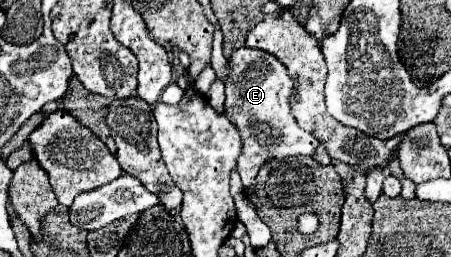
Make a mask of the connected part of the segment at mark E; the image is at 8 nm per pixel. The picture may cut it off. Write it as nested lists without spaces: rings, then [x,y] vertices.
[[[243,46],[231,54],[229,66],[231,76],[225,84],[225,114],[237,124],[245,140],[237,170],[243,186],[249,188],[265,162],[283,160],[287,156],[313,156],[319,140],[297,126],[297,120],[291,114],[291,96],[295,90],[293,78],[277,56]]]

